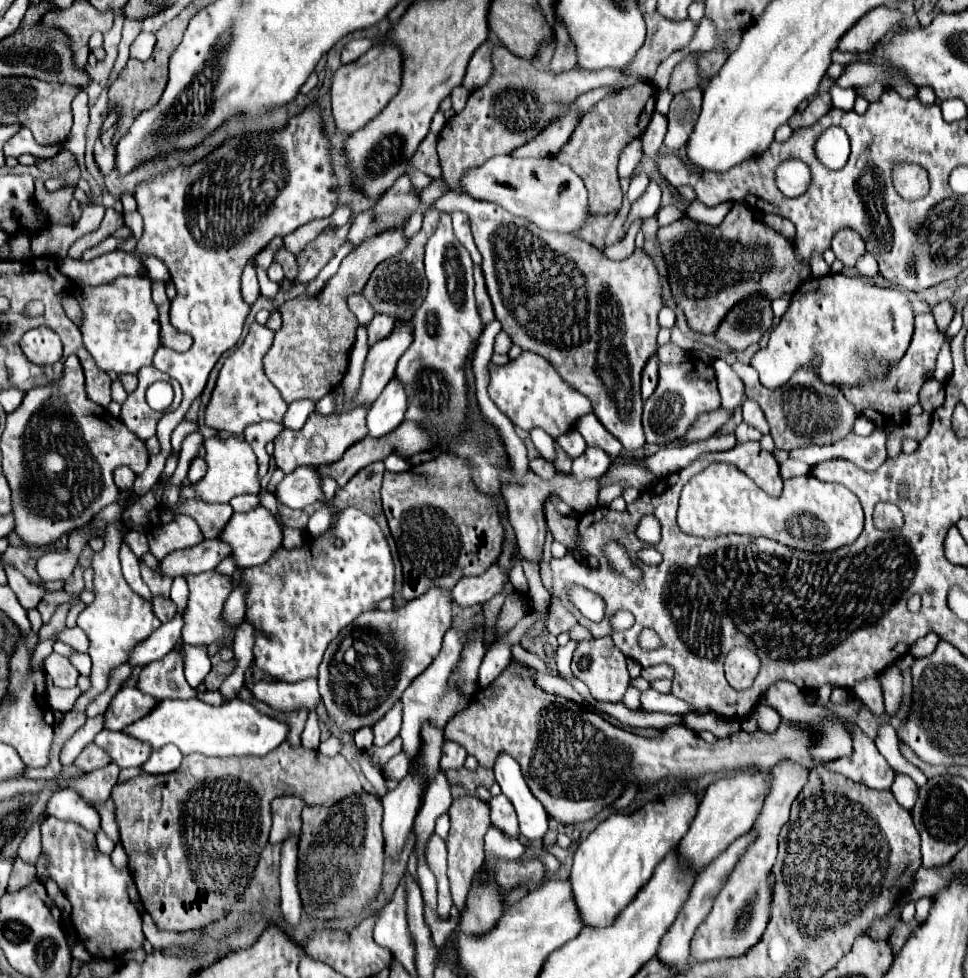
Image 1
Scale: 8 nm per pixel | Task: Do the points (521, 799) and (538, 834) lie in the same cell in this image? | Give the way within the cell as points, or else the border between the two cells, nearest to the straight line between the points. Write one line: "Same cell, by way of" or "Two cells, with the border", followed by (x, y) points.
Same cell, by way of (525, 817)

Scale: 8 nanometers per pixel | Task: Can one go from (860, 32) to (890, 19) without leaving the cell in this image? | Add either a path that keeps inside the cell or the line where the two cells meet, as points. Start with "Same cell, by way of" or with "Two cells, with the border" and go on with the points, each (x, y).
Same cell, by way of (875, 24)

